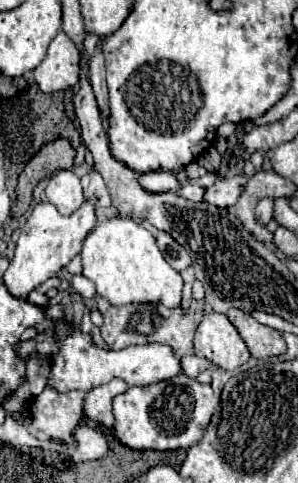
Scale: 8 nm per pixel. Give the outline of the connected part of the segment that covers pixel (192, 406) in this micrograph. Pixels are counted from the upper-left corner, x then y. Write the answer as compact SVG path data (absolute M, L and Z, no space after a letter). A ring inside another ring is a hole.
M183 374L151 386L131 386L113 398L113 414L117 420L115 436L135 450L191 448L203 438L217 406L219 396L215 396L209 384L199 384Z

